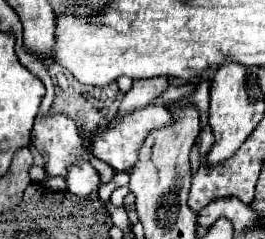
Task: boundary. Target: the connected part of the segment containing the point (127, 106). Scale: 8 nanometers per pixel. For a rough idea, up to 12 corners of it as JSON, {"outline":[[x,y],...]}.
{"outline":[[169,79],[133,81],[123,95],[119,117],[151,105],[169,87]]}

